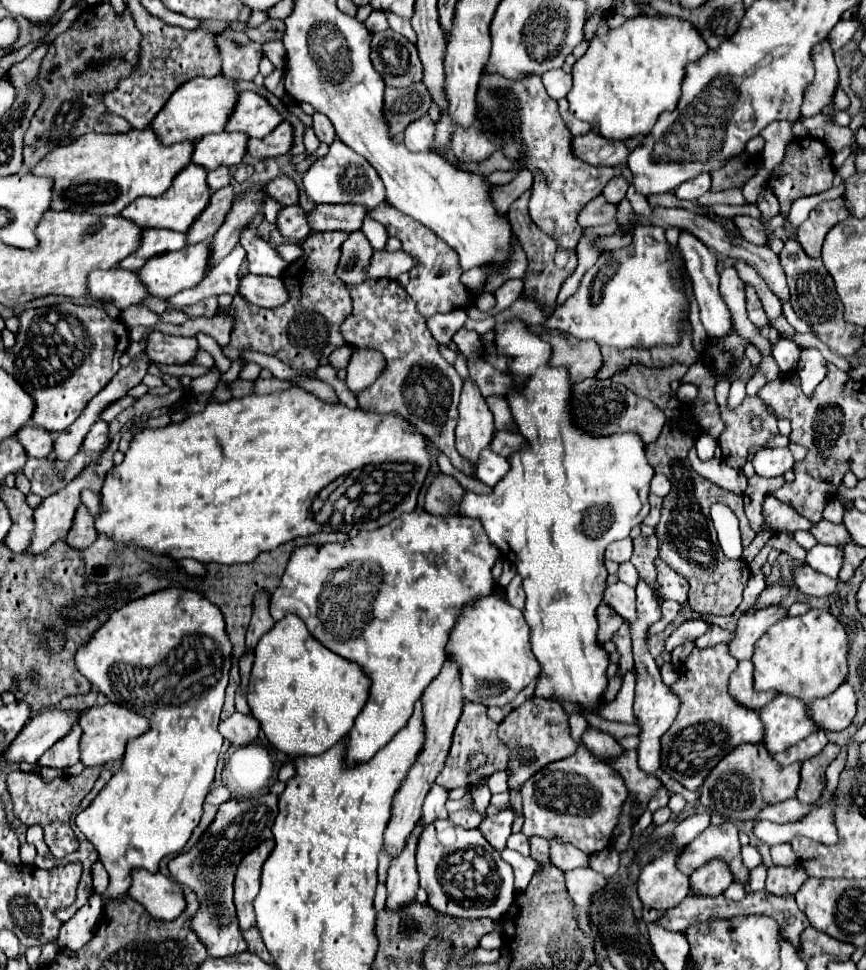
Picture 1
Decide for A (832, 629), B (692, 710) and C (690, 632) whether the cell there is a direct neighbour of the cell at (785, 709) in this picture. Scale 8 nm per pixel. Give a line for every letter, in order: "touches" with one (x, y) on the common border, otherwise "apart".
A: touches (796, 697)
B: touches (763, 725)
C: apart

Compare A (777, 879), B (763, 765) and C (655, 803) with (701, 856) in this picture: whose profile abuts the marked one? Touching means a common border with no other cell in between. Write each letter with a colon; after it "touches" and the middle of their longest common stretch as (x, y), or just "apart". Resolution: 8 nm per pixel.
A: apart
B: touches (732, 821)
C: apart

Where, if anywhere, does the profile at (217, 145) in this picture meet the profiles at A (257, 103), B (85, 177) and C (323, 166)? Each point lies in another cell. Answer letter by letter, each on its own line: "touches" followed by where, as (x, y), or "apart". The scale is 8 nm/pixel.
A: touches (237, 131)
B: touches (192, 151)
C: apart

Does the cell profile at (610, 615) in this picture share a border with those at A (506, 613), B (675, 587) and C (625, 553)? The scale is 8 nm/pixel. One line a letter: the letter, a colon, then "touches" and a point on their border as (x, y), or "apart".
A: apart
B: apart
C: apart

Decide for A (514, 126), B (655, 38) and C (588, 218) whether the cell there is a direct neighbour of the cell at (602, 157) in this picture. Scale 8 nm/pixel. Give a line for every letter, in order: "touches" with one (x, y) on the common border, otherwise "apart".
A: touches (584, 160)
B: touches (605, 136)
C: apart

